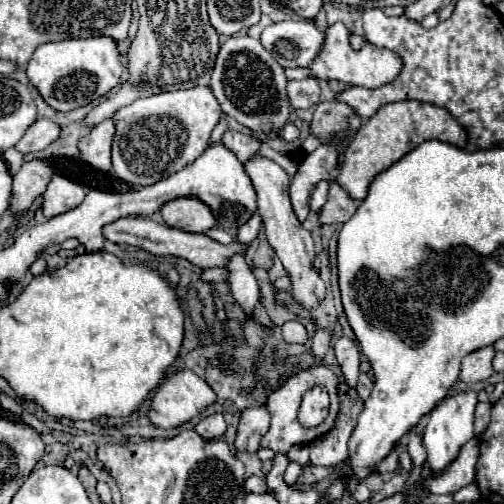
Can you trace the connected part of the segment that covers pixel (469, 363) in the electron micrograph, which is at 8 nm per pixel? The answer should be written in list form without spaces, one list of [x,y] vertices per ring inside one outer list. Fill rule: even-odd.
[[[485,346],[481,350],[475,350],[471,354],[467,354],[463,358],[463,364],[461,364],[461,380],[467,382],[467,384],[473,384],[473,382],[481,382],[481,380],[487,380],[491,374],[493,374],[493,368],[491,368],[491,360],[495,356],[495,348],[493,346]]]

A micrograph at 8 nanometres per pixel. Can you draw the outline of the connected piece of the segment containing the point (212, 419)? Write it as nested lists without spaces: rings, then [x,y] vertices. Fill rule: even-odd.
[[[213,414],[213,416],[203,418],[203,420],[197,424],[197,428],[195,428],[195,432],[197,432],[201,438],[205,438],[205,440],[219,438],[219,436],[225,434],[225,430],[227,430],[227,424],[225,424],[225,420],[223,420],[221,414]]]

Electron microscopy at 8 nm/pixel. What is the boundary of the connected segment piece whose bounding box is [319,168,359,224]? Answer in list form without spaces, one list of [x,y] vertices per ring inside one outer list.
[[[335,168],[331,172],[331,190],[329,190],[329,198],[327,198],[327,204],[323,206],[321,214],[319,214],[319,222],[323,224],[333,224],[333,222],[347,222],[355,210],[357,210],[357,202],[353,198],[349,198],[349,194],[345,190],[339,188],[339,184],[335,182],[339,174],[339,168]]]

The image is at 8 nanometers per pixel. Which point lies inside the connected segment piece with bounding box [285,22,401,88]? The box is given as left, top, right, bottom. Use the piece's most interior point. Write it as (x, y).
(370, 67)

